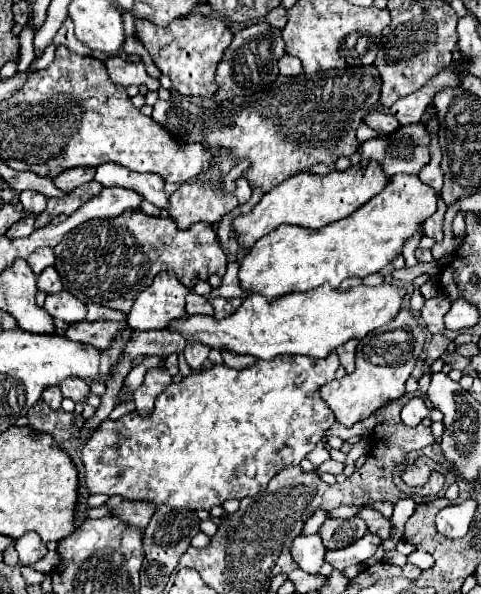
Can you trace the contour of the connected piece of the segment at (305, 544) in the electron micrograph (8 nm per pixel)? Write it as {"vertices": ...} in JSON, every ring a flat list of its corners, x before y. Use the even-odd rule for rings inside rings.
{"vertices":[[319,534,313,536,297,536,291,544,291,554,297,566,309,574,319,574,323,562,325,562,325,546,321,542]]}

